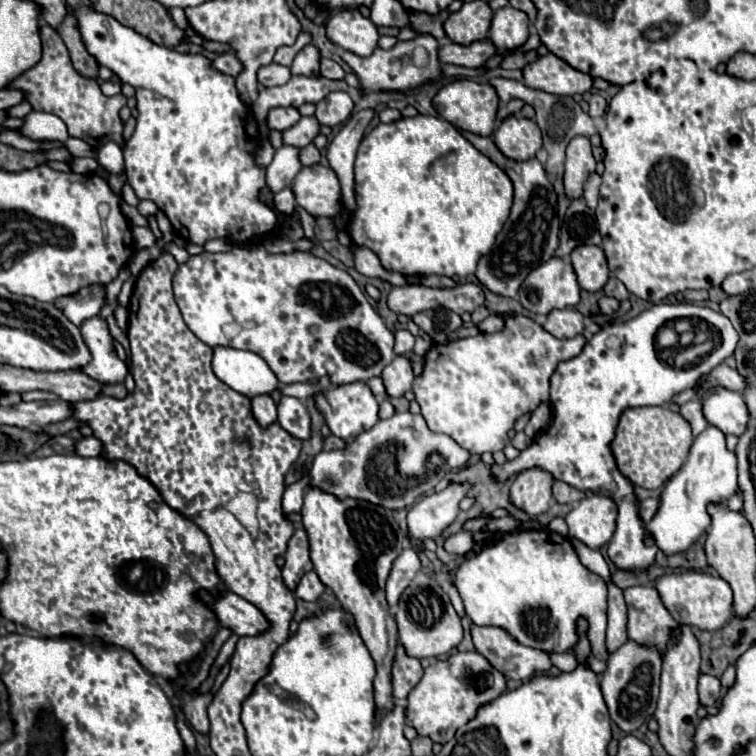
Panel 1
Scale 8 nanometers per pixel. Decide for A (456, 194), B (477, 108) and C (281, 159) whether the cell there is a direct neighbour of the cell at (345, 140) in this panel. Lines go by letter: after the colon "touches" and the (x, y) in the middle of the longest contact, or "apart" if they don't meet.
A: touches (353, 170)
B: apart
C: apart

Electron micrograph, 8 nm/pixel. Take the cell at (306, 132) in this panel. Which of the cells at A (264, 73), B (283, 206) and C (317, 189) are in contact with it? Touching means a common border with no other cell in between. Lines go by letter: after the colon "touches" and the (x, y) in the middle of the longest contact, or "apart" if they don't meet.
A: apart
B: apart
C: apart

